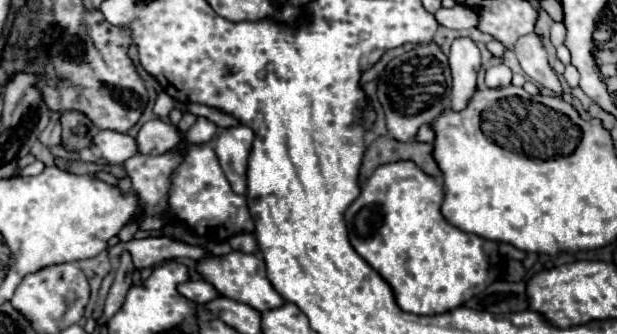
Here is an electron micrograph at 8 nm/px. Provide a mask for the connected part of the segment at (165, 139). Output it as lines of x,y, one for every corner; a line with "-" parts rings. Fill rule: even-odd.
156,118
142,124
136,134
136,140
140,154
164,154
166,150
174,148
182,140
182,136
178,136
176,126

